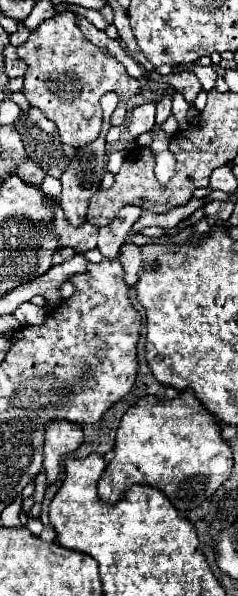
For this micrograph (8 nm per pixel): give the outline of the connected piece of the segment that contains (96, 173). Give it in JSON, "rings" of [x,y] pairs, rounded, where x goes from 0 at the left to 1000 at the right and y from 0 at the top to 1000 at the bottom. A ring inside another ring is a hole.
{"rings":[[[437,225],[387,242],[328,245],[311,268],[261,285],[261,326],[252,346],[303,379],[336,379],[361,369],[361,349],[395,319],[412,319],[412,302],[445,289],[445,235]]]}

